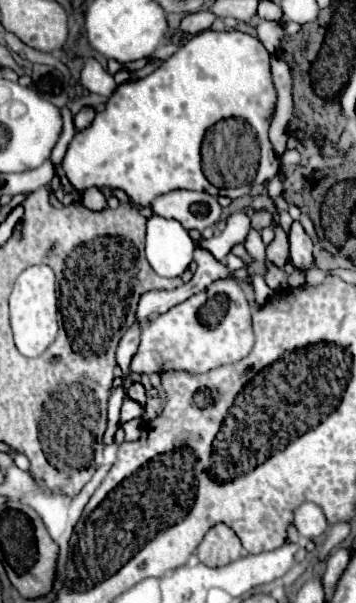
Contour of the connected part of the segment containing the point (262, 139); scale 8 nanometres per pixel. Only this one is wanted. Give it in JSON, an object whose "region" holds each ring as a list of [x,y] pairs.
{"region":[[[207,29],[201,31],[199,35],[189,37],[153,73],[137,81],[121,83],[115,89],[115,93],[109,97],[105,109],[95,115],[95,121],[85,131],[75,133],[63,159],[63,171],[67,179],[77,191],[89,187],[101,187],[101,185],[107,185],[111,189],[121,189],[137,205],[143,207],[149,207],[157,195],[175,189],[189,189],[189,191],[201,189],[213,196],[227,195],[231,193],[231,189],[225,191],[213,187],[201,171],[199,151],[201,151],[203,135],[207,137],[205,133],[207,127],[219,129],[219,133],[231,133],[231,157],[243,157],[243,153],[255,153],[255,157],[251,157],[251,161],[255,161],[255,173],[251,173],[251,177],[255,177],[253,184],[260,185],[273,179],[279,173],[279,157],[273,151],[267,131],[269,131],[271,117],[275,113],[277,91],[271,79],[269,61],[271,55],[263,47],[263,43],[257,37],[241,31]]]}

